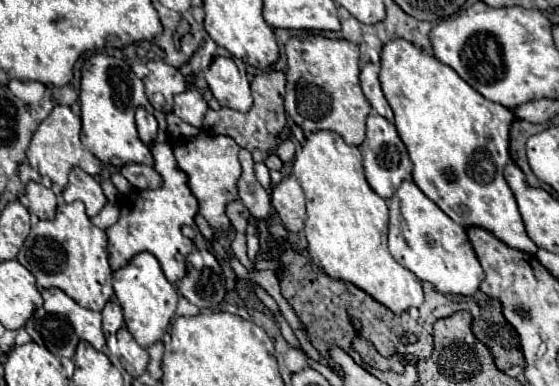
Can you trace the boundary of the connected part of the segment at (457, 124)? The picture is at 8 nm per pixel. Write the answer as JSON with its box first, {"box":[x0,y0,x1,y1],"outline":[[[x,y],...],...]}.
{"box":[380,39,538,253],"outline":[[[396,39],[384,45],[380,65],[382,91],[394,111],[396,129],[414,165],[414,183],[422,189],[422,193],[426,193],[426,197],[430,197],[436,205],[442,205],[442,209],[446,209],[446,215],[464,229],[482,227],[514,249],[536,253],[538,247],[528,237],[518,213],[514,193],[502,175],[504,165],[510,161],[510,127],[514,121],[514,113],[498,103],[484,99],[462,77],[458,77],[452,67],[440,63],[432,55],[426,55],[422,49],[404,39]]]}

